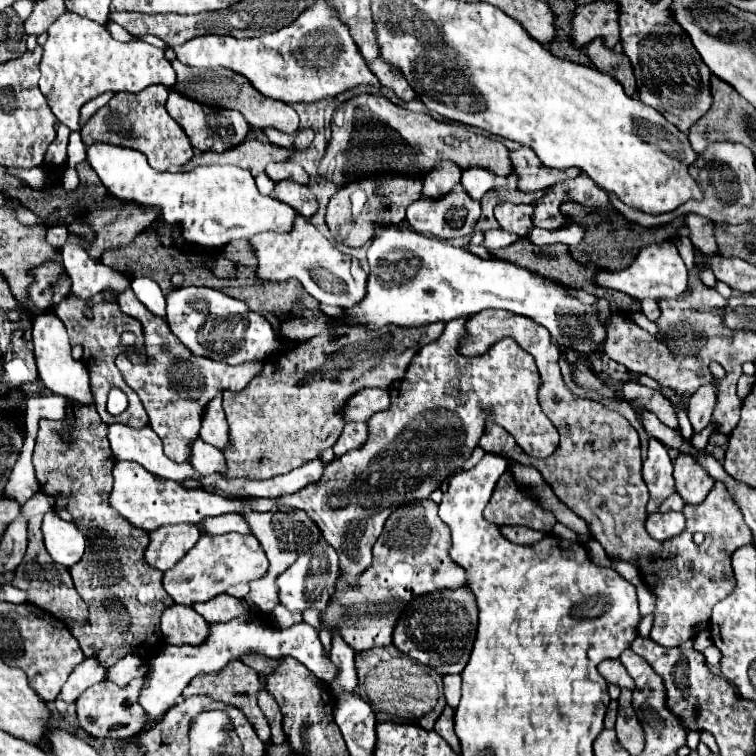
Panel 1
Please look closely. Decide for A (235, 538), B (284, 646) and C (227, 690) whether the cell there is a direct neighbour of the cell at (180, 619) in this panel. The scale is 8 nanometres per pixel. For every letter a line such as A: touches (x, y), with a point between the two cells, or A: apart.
A: touches (182, 604)
B: touches (189, 643)
C: apart

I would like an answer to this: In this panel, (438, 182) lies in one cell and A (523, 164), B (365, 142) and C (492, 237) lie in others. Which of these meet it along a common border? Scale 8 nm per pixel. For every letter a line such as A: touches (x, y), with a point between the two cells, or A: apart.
A: apart
B: touches (439, 164)
C: apart

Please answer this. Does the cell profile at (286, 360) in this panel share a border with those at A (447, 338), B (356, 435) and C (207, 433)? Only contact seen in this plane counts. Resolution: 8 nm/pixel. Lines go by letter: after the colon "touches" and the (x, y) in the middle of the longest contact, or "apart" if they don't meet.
A: touches (414, 356)
B: touches (339, 435)
C: touches (225, 421)

